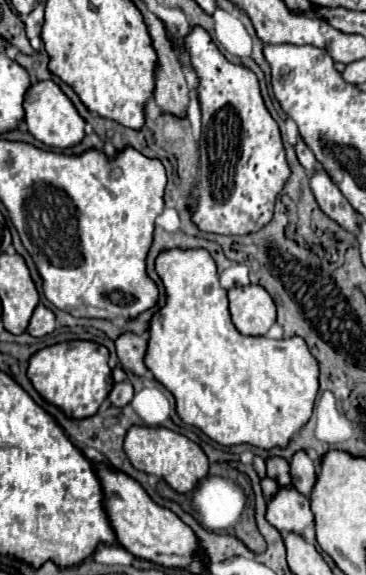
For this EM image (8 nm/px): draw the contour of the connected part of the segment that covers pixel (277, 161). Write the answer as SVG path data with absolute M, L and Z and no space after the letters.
M195 26L185 44L191 54L193 68L199 76L199 100L201 100L201 140L199 140L199 162L201 162L201 176L197 186L193 186L193 204L189 206L191 220L201 232L211 234L249 234L259 230L271 220L275 200L289 178L289 166L285 160L285 150L279 134L277 122L271 118L269 110L263 104L257 76L239 64L231 64L213 44L211 36Z

